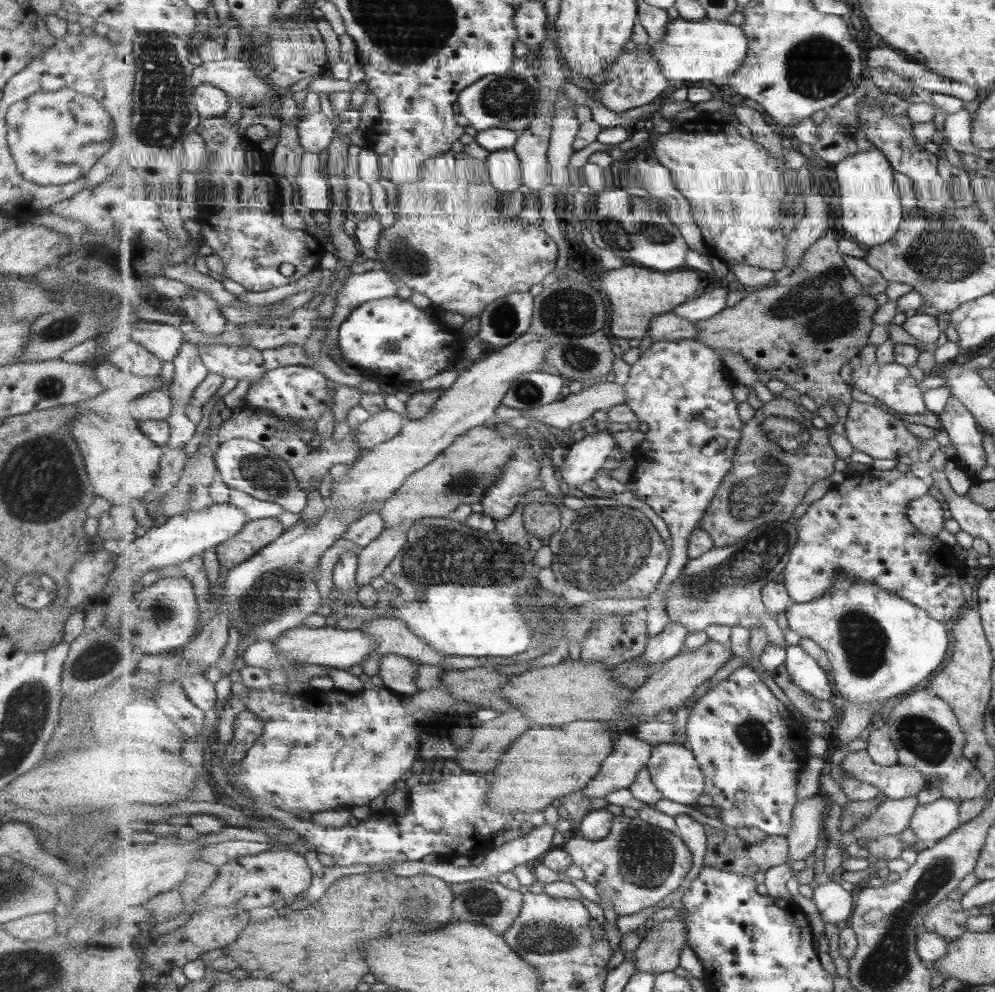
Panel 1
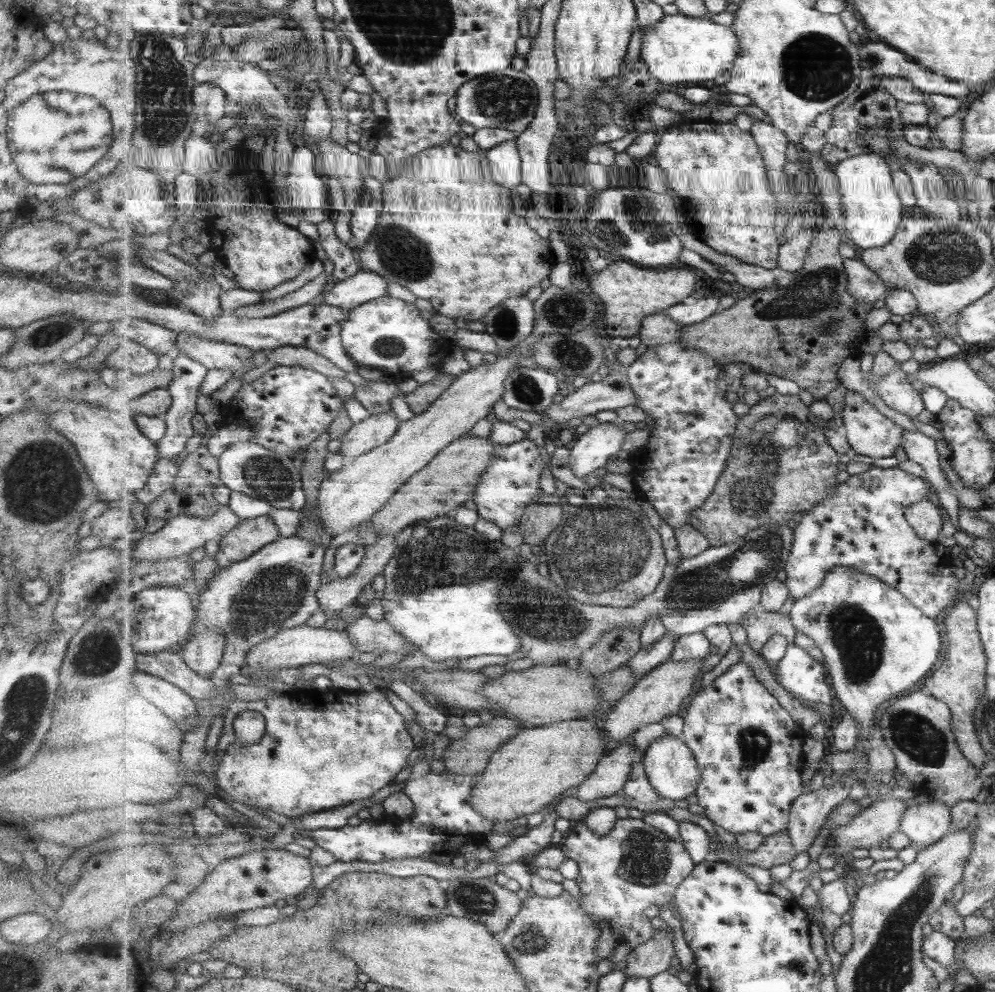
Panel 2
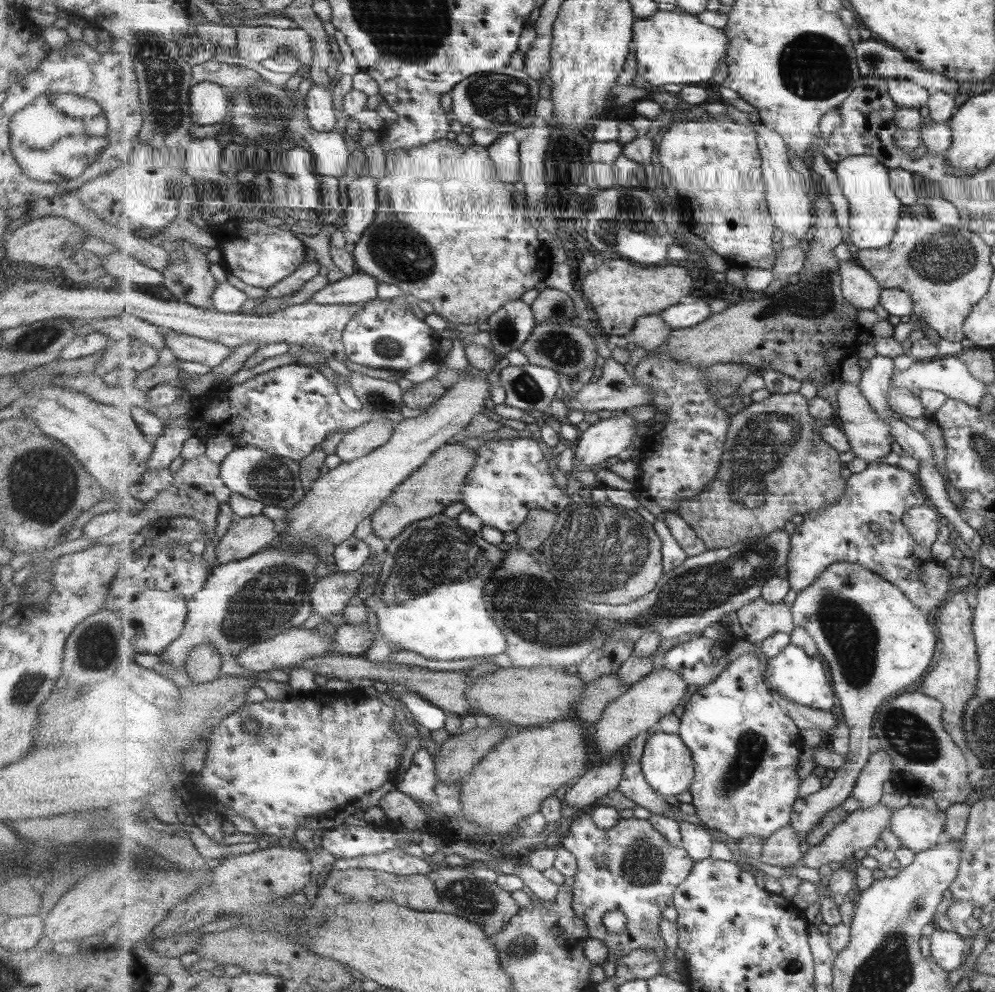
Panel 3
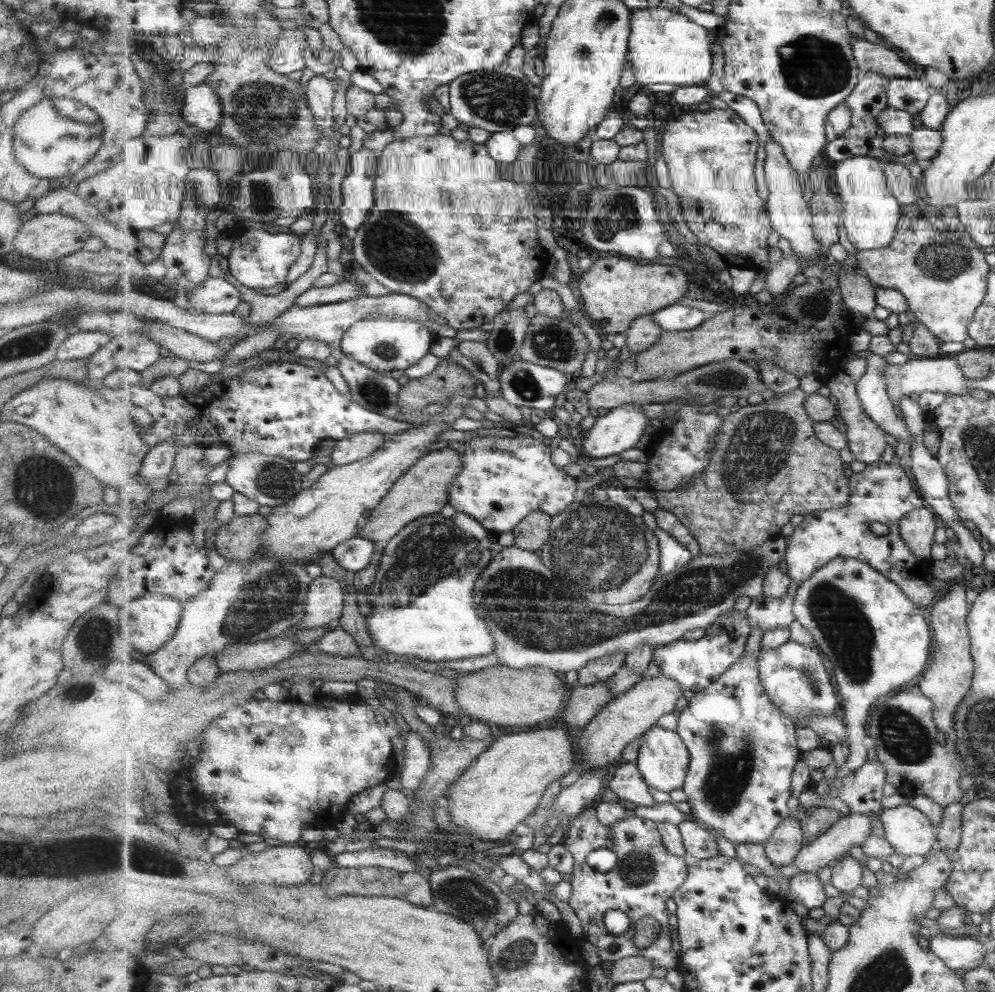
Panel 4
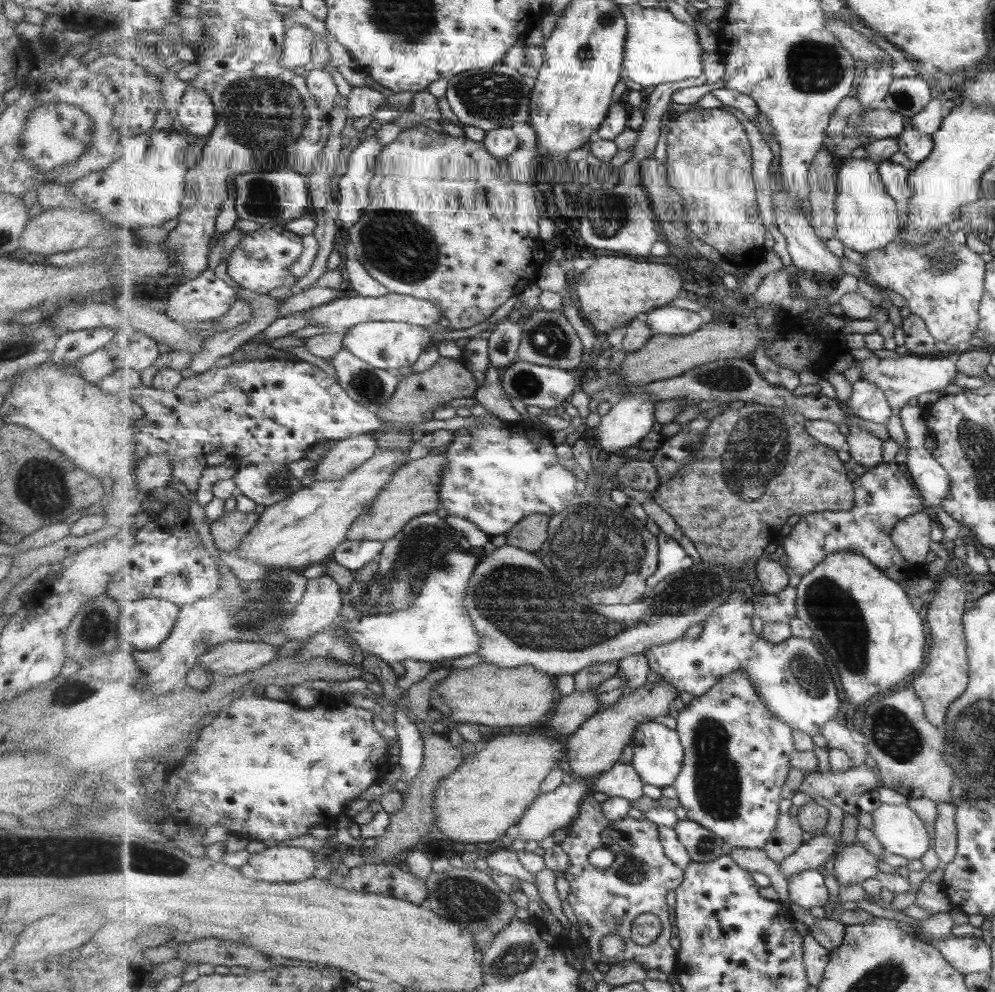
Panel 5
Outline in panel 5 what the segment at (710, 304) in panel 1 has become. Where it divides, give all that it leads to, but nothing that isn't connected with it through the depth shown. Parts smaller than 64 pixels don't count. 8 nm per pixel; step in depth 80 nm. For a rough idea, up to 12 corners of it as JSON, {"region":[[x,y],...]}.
{"region":[[659,307],[647,315],[653,334],[693,334],[704,312]]}

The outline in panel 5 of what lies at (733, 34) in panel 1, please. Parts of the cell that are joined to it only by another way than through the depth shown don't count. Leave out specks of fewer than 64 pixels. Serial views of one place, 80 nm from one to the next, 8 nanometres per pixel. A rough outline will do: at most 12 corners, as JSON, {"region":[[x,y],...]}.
{"region":[[618,7],[623,66],[650,89],[703,75],[694,26],[660,7]]}

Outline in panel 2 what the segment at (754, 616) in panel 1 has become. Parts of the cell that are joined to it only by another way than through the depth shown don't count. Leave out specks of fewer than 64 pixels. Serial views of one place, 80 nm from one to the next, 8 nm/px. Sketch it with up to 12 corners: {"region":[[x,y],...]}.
{"region":[[770,522],[664,575],[630,607],[583,604],[521,557],[500,610],[534,665],[623,627],[743,624],[792,555]]}

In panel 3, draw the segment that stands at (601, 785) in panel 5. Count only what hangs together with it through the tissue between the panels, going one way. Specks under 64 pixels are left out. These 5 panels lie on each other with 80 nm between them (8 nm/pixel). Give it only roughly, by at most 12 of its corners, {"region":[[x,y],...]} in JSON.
{"region":[[627,760],[618,788],[653,812],[669,812],[665,796],[643,773],[641,760]]}

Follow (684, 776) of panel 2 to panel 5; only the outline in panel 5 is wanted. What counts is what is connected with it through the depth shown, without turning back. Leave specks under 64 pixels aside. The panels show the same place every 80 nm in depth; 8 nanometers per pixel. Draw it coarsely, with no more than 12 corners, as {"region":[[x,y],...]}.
{"region":[[676,728],[635,729],[631,764],[642,780],[673,786],[686,758]]}

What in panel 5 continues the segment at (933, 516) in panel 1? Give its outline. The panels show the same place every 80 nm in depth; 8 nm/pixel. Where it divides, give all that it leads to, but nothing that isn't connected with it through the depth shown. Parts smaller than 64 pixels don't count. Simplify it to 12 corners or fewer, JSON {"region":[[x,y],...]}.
{"region":[[929,511],[900,520],[892,539],[902,557],[924,567]]}

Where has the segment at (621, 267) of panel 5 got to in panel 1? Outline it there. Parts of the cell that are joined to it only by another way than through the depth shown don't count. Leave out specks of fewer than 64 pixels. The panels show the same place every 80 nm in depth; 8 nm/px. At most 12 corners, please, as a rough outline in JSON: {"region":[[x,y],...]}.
{"region":[[637,264],[600,282],[613,339],[643,339],[654,316],[699,290],[693,271]]}

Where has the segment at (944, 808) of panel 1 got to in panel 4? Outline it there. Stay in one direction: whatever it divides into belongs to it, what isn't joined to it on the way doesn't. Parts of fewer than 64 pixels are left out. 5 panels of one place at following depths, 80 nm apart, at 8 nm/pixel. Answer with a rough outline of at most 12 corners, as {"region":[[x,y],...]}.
{"region":[[909,805],[882,809],[884,836],[904,857],[922,859],[935,830]]}

